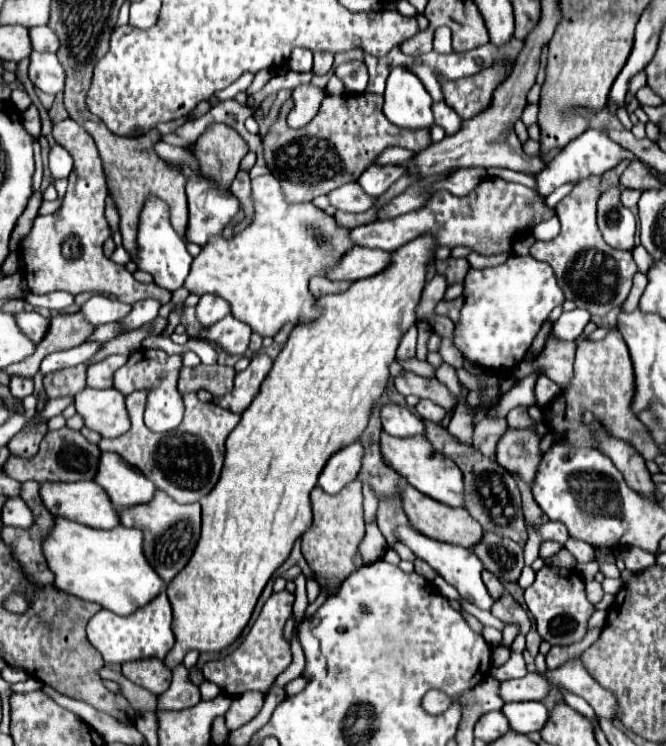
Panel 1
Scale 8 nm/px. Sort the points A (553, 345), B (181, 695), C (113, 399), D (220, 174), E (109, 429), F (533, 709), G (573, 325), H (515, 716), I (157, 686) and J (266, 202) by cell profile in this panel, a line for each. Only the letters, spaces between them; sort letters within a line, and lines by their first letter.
A
B
C E
D
F H
G
I
J

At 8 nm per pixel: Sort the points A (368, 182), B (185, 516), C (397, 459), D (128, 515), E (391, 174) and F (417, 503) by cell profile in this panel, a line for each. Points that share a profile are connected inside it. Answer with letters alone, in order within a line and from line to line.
A E
B D
C
F

